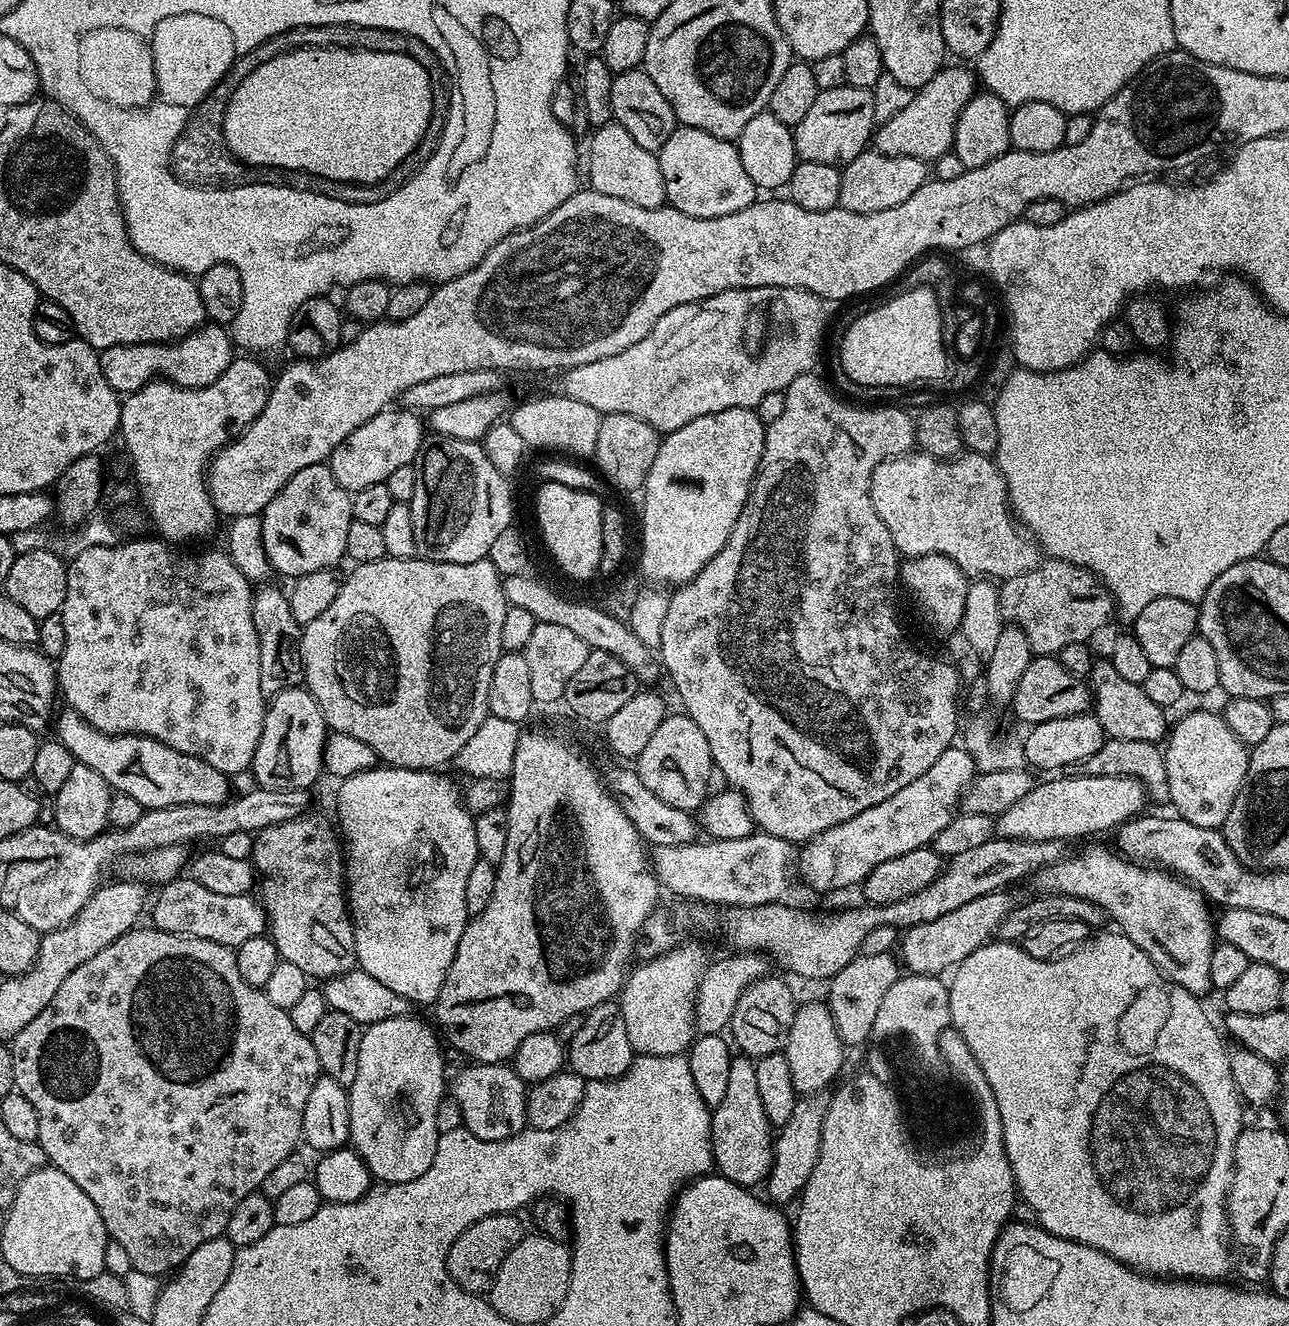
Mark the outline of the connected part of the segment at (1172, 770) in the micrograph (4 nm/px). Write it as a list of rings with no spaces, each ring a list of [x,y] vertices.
[[[1219,711],[1188,712],[1177,724],[1175,721],[1171,725],[1162,751],[1166,762],[1168,800],[1176,807],[1173,808],[1175,815],[1199,828],[1223,829],[1226,818],[1230,814],[1230,806],[1234,806],[1234,798],[1246,778],[1249,745],[1240,741],[1234,735],[1234,730],[1226,726],[1224,717]]]

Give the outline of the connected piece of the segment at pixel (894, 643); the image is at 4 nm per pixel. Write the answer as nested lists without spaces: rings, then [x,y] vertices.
[[[804,372],[798,378],[794,378],[794,382],[790,382],[790,386],[784,389],[783,393],[786,398],[786,410],[782,410],[782,415],[765,427],[764,449],[762,458],[756,467],[756,477],[752,480],[752,488],[742,506],[742,514],[738,514],[738,522],[734,522],[734,530],[730,530],[730,538],[726,538],[726,546],[722,546],[722,550],[718,550],[718,554],[714,554],[714,558],[710,558],[710,562],[706,562],[706,566],[694,579],[677,587],[673,591],[676,593],[668,596],[666,618],[662,618],[658,660],[663,671],[664,668],[668,671],[668,676],[672,679],[672,684],[676,687],[681,702],[684,703],[683,711],[696,723],[698,730],[702,730],[702,734],[706,734],[706,742],[710,742],[710,754],[714,767],[728,779],[729,785],[735,791],[744,795],[744,800],[748,803],[748,809],[752,815],[753,825],[761,832],[769,832],[778,838],[789,840],[791,844],[800,846],[814,839],[818,834],[822,834],[822,830],[830,830],[830,826],[838,826],[838,822],[846,822],[846,818],[854,818],[854,814],[862,814],[862,810],[870,810],[870,806],[878,806],[878,802],[886,802],[886,798],[898,794],[898,790],[902,790],[902,786],[910,786],[910,782],[914,782],[914,778],[922,778],[922,774],[926,774],[926,770],[930,770],[930,766],[934,766],[934,762],[938,762],[939,756],[947,748],[953,747],[958,736],[958,725],[962,720],[962,716],[956,713],[956,704],[958,708],[958,701],[962,696],[962,679],[951,659],[945,658],[943,655],[941,655],[942,657],[931,656],[930,653],[923,652],[918,645],[908,644],[907,638],[904,637],[904,632],[900,629],[900,620],[896,617],[896,608],[892,605],[896,600],[896,584],[898,588],[901,583],[900,565],[902,560],[890,538],[890,530],[886,530],[882,518],[878,518],[870,498],[870,482],[876,467],[889,456],[903,456],[913,451],[916,444],[916,425],[913,417],[911,415],[908,417],[900,408],[859,408],[856,404],[847,404],[846,401],[839,400],[812,372]]]

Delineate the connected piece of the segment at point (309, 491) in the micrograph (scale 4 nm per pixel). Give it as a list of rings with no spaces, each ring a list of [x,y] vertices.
[[[327,463],[306,466],[306,470],[298,470],[273,500],[264,507],[260,516],[262,526],[262,546],[266,550],[266,558],[277,573],[295,578],[302,574],[310,574],[314,570],[336,568],[339,560],[345,559],[346,530],[350,530],[352,521],[352,498],[344,491],[334,478],[331,467]]]

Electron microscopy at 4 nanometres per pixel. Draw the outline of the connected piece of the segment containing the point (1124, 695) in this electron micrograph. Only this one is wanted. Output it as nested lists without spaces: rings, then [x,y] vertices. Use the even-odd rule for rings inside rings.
[[[1097,659],[1092,665],[1090,677],[1092,689],[1092,703],[1094,714],[1102,726],[1105,737],[1117,740],[1118,738],[1130,738],[1138,742],[1150,742],[1155,744],[1165,739],[1170,728],[1170,720],[1167,720],[1165,709],[1158,706],[1158,702],[1150,702],[1146,698],[1143,687],[1134,682],[1126,682],[1118,670],[1114,670],[1111,659]]]

